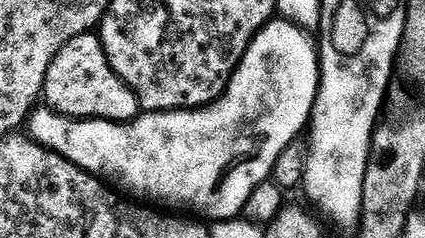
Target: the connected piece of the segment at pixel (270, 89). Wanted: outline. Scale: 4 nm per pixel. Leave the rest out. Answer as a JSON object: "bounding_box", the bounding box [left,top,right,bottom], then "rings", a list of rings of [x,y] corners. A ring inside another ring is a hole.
{"bounding_box":[26,17,296,221],"rings":[[[284,17],[265,23],[264,28],[252,38],[248,52],[232,74],[224,94],[209,106],[193,107],[191,111],[141,113],[131,123],[112,123],[109,119],[73,119],[48,105],[40,105],[26,120],[27,134],[92,175],[121,175],[119,186],[129,187],[133,196],[157,204],[181,203],[184,207],[193,207],[198,214],[205,215],[200,217],[210,219],[208,221],[235,220],[243,212],[250,193],[254,193],[258,184],[270,179],[260,173],[260,126],[256,119],[260,116],[260,107],[276,105],[276,87],[282,85],[282,80],[272,79],[272,75],[280,75],[280,67],[272,67],[272,63],[288,59],[288,39],[292,39],[292,30],[296,27],[295,22]]]}

